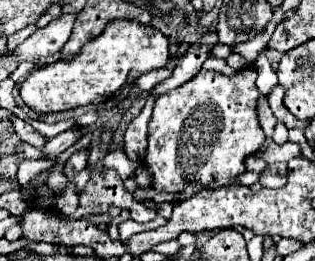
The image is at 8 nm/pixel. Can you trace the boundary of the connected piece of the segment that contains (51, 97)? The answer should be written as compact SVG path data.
M113 21L105 27L101 37L89 41L71 61L61 59L33 71L21 83L19 95L23 103L39 115L67 111L81 105L99 105L121 87L133 83L139 75L165 67L167 61L169 41L161 31L139 25L137 21Z

